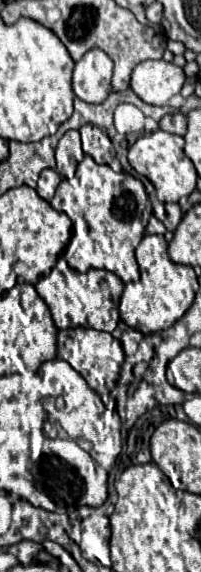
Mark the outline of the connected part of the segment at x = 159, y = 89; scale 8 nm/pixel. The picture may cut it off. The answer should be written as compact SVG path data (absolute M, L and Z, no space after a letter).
M141 61L131 75L131 89L149 105L165 105L185 83L181 67L159 61Z

